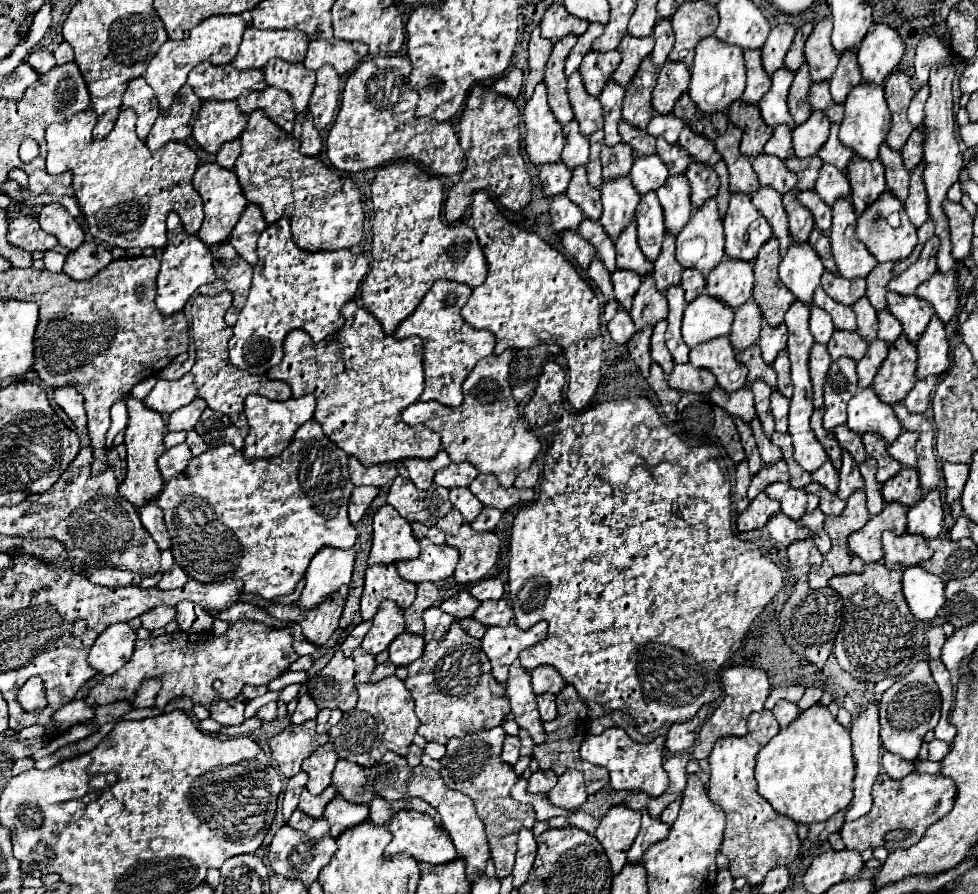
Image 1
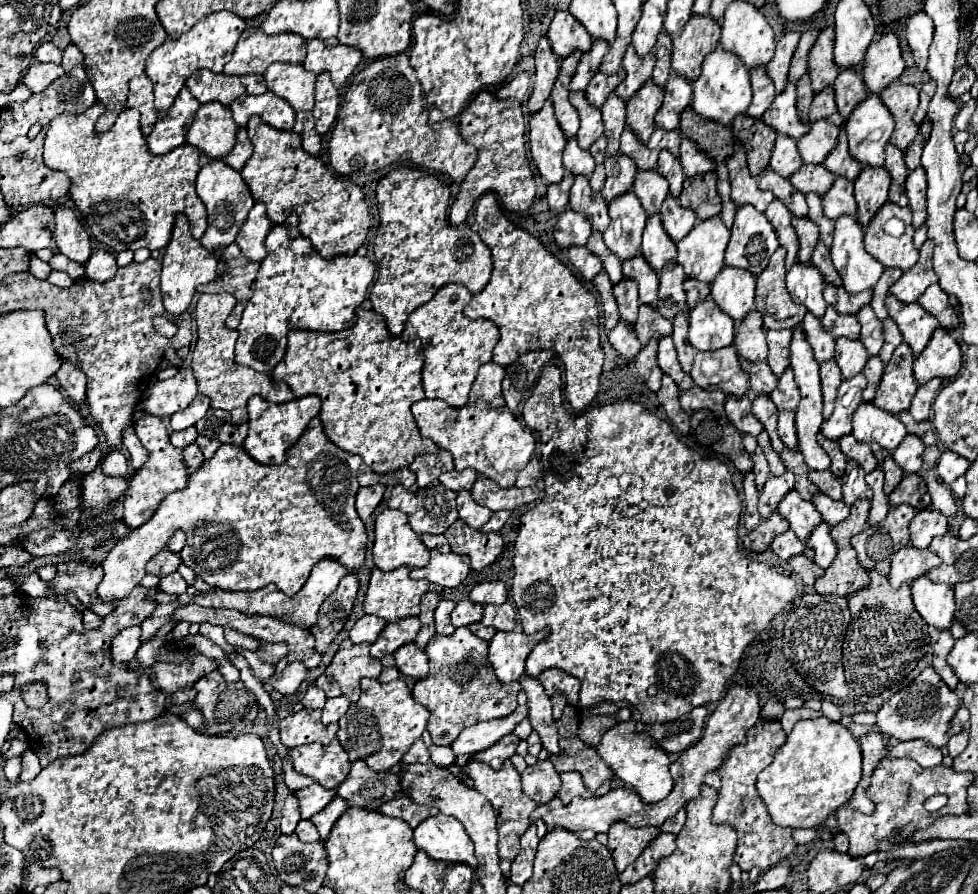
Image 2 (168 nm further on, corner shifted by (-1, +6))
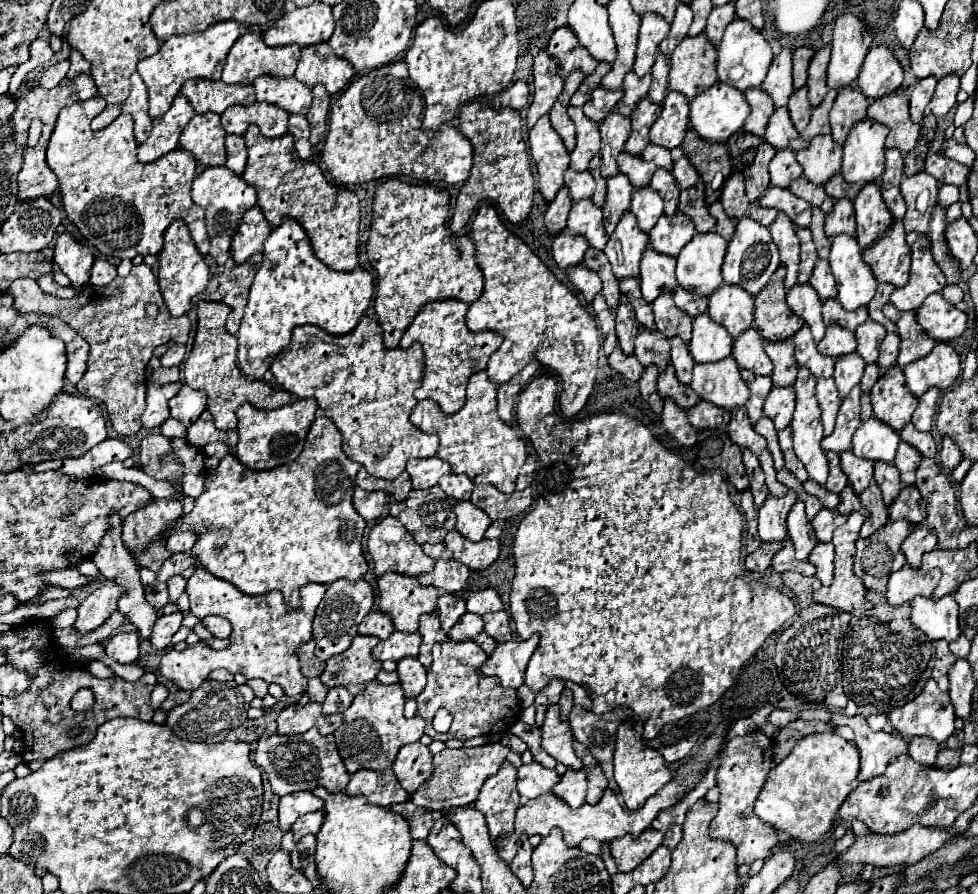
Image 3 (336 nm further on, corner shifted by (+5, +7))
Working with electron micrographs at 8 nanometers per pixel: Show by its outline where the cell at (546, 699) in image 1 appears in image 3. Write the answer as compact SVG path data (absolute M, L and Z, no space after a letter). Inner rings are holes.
M564 689L564 691L562 691L558 705L560 705L560 709L562 709L562 719L568 717L568 715L570 715L570 709L572 709L572 705L574 705L574 697L572 697L572 691L570 691L570 689Z

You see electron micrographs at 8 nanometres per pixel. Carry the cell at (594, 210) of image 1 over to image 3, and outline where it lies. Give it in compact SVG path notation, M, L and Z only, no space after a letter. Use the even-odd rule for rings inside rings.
M578 201L570 209L568 217L568 233L582 235L594 249L604 249L608 237L604 233L602 209L592 201Z

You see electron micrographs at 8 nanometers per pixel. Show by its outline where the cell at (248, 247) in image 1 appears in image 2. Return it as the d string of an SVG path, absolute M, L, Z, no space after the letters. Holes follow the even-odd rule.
M256 202L236 236L236 244L248 260L254 260L254 262L264 260L266 256L264 238L270 232L270 228L272 228L272 222L266 216L266 206L262 202Z

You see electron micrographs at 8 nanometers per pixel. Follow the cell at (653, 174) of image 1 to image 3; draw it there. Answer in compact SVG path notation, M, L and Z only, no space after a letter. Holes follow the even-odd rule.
M650 187L636 189L632 195L630 211L638 219L638 229L642 229L644 233L650 233L650 229L656 225L658 217L664 215L664 203L662 203L662 197L656 191L652 191Z

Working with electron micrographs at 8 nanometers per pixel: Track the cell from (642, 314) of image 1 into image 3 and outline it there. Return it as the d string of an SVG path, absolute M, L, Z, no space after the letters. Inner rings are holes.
M640 329L636 335L636 359L640 365L650 367L656 365L660 371L664 371L670 363L670 341L662 333L650 333L648 329Z

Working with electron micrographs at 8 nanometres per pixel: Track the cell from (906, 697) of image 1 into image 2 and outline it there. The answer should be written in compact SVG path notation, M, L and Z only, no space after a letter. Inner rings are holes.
M928 666L908 688L902 688L884 702L884 706L876 712L876 726L880 728L880 732L896 740L924 740L932 742L932 746L936 748L942 748L950 738L946 730L958 706L958 696L948 690L948 686L944 686L940 676L932 670L932 666Z

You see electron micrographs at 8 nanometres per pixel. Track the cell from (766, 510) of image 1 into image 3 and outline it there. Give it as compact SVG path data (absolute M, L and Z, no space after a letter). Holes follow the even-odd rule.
M762 543L752 555L746 557L746 569L764 573L764 571L770 567L772 557L774 557L782 547L784 547L782 543Z

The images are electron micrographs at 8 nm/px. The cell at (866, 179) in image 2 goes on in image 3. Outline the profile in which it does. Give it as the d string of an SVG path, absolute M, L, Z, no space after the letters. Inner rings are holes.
M868 183L862 187L860 195L854 201L856 209L856 239L862 249L870 247L878 237L882 237L892 225L892 213L888 211L880 187L876 183Z

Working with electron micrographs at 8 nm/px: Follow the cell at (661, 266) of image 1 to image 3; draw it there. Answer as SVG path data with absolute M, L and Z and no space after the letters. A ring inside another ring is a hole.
M664 291L656 301L654 301L654 321L658 331L666 337L682 337L684 343L690 343L692 337L692 321L686 313L682 313L672 299L670 291Z

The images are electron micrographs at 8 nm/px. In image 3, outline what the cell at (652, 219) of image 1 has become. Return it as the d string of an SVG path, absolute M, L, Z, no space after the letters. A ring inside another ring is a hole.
M652 247L646 249L642 257L640 285L642 285L642 297L648 303L652 303L654 297L662 293L662 289L670 289L672 293L678 289L678 281L674 275L674 261L676 261L674 257L658 255Z

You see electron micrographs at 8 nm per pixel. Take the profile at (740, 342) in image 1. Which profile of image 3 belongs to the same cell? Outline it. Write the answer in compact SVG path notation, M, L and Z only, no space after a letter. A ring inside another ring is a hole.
M748 329L734 341L732 357L740 369L756 375L772 375L772 361L764 353L764 339L754 329Z

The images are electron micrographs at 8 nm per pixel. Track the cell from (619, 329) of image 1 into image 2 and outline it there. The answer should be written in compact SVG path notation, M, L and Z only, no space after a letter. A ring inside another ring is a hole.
M620 320L620 322L612 328L612 332L608 334L608 340L610 340L610 344L616 348L616 352L618 352L620 356L628 358L628 360L636 358L636 354L638 354L640 348L642 348L640 340L636 338L636 330L634 330L632 326L628 326L624 320Z

